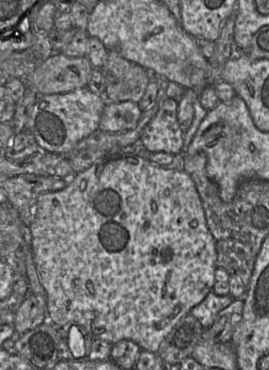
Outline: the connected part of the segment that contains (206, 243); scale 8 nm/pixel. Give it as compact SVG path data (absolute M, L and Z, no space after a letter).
M128 151L107 152L88 169L69 178L67 186L62 190L41 193L37 200L35 218L29 229L30 248L47 296L49 322L55 327L74 323L82 326L93 339L104 340L110 344L131 340L142 350L157 353L180 319L206 298L215 283L215 270L218 268L216 241L207 226L202 201L194 181L184 170L162 167Z

